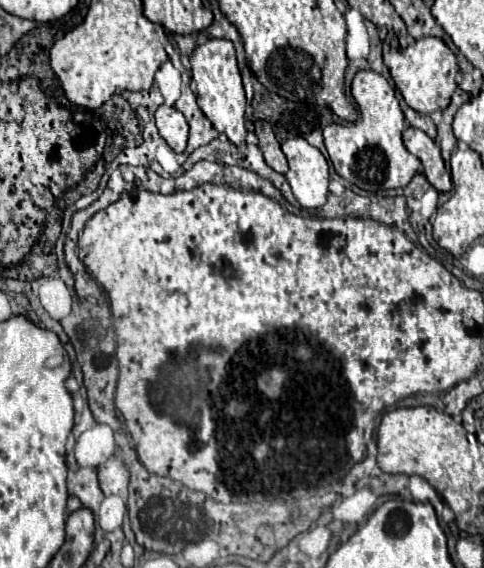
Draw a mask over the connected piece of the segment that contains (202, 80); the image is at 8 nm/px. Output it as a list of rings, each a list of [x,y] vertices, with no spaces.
[[[209,39],[203,45],[199,45],[189,59],[191,59],[191,69],[193,69],[193,81],[197,83],[197,103],[201,111],[219,133],[225,133],[231,143],[241,145],[247,135],[245,91],[243,91],[233,43],[225,39]]]

